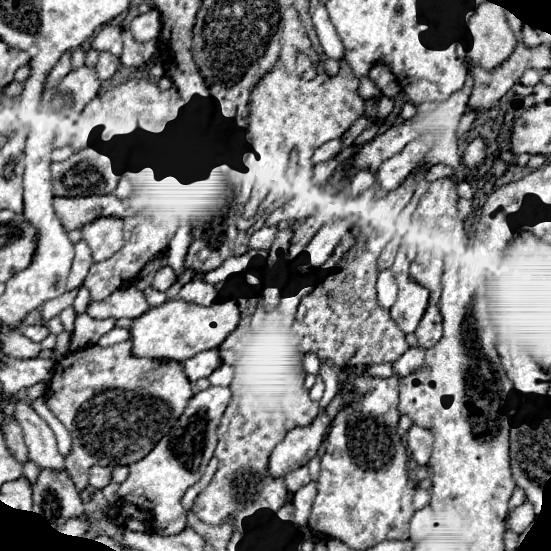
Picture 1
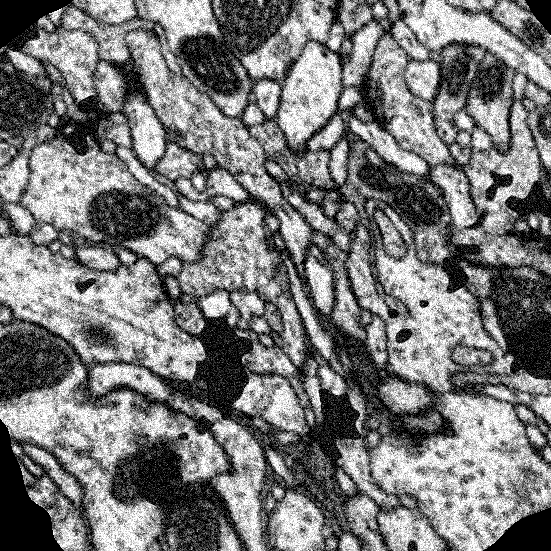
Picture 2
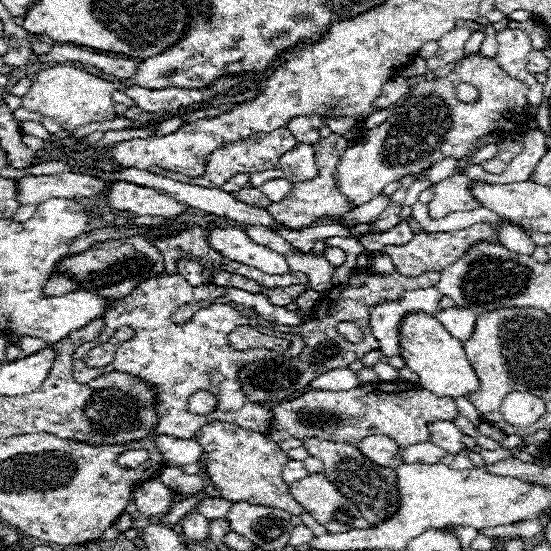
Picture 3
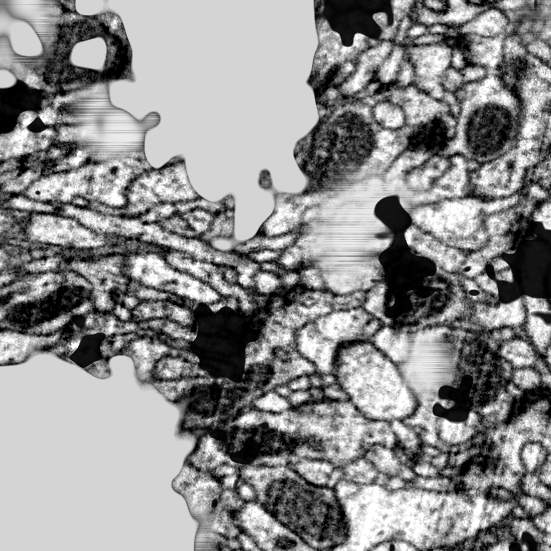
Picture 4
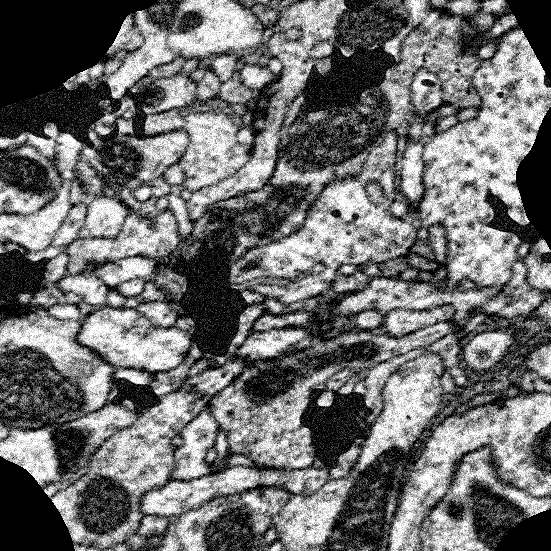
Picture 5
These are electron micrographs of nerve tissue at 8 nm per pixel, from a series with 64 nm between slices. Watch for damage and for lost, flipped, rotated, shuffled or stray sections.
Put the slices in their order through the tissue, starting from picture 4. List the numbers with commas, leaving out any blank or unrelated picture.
4, 3, 2, 1, 5

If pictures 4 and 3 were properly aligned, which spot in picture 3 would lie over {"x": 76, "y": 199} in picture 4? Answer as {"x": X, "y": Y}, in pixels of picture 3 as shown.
{"x": 151, "y": 166}

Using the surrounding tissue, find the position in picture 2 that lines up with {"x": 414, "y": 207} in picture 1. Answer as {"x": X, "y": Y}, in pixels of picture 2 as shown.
{"x": 289, "y": 383}

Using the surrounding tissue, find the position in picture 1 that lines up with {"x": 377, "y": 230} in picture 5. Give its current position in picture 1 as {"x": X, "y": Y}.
{"x": 325, "y": 105}

